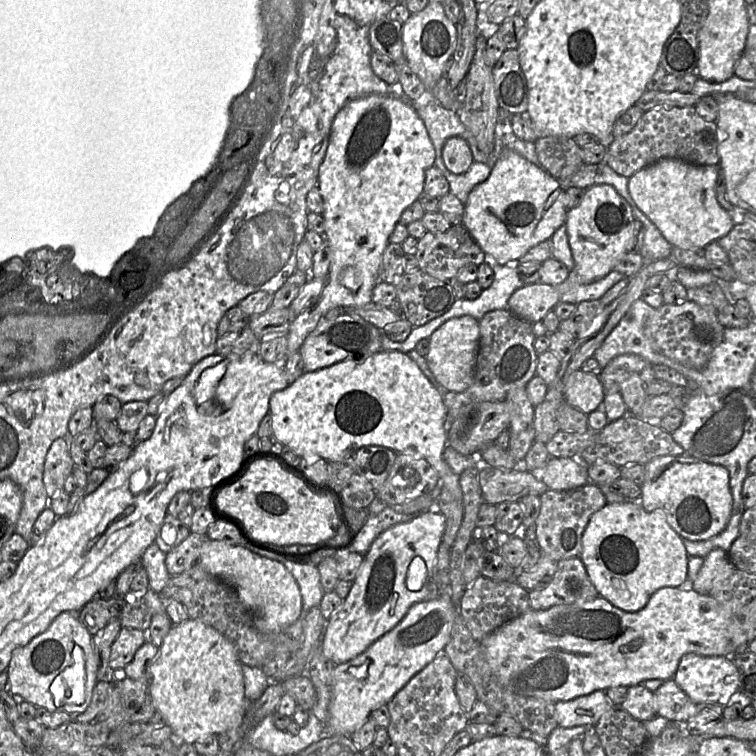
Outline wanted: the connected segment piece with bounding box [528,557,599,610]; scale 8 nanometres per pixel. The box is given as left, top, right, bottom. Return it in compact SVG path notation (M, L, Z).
M579 557L557 562L557 569L549 584L528 591L532 610L546 610L556 605L591 601L599 596Z

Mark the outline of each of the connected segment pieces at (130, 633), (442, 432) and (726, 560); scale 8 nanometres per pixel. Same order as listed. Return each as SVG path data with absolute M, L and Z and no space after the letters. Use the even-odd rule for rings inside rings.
M122 628L114 641L109 666L113 671L124 669L134 658L137 650L147 641L147 632Z
M381 350L365 359L345 360L313 372L304 372L288 387L272 394L269 413L272 435L301 458L340 461L353 457L361 447L383 446L396 454L427 460L438 473L441 488L446 488L456 502L463 503L459 475L443 458L449 428L444 398L406 353Z
M715 548L704 558L704 563L693 582L692 590L708 595L712 586L731 576L735 569L728 552L721 548Z

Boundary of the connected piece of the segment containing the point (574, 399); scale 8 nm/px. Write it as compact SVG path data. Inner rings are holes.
M579 369L573 372L565 385L564 400L586 415L598 409L605 391L598 376Z

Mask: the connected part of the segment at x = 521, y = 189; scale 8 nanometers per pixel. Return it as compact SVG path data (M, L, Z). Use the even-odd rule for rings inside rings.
M503 149L486 181L470 192L462 225L487 255L501 265L513 264L532 247L551 239L565 223L567 189L540 165Z

